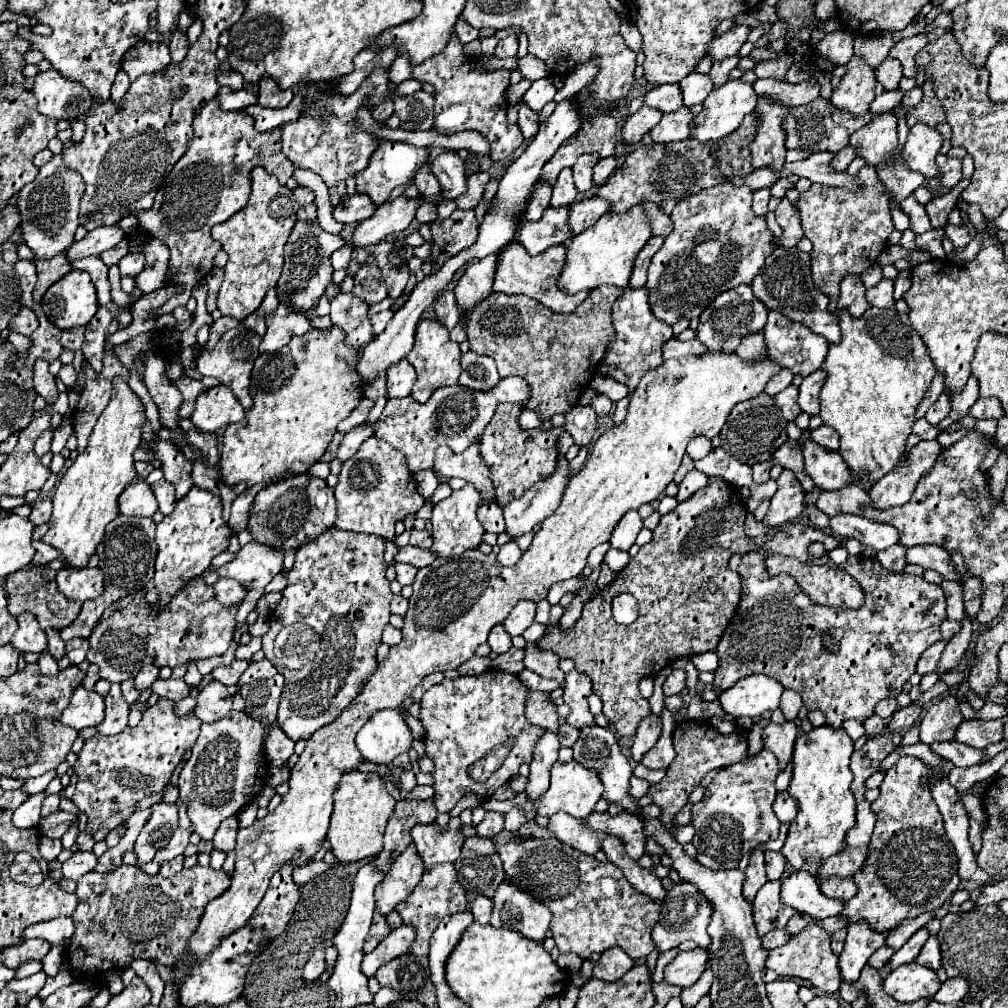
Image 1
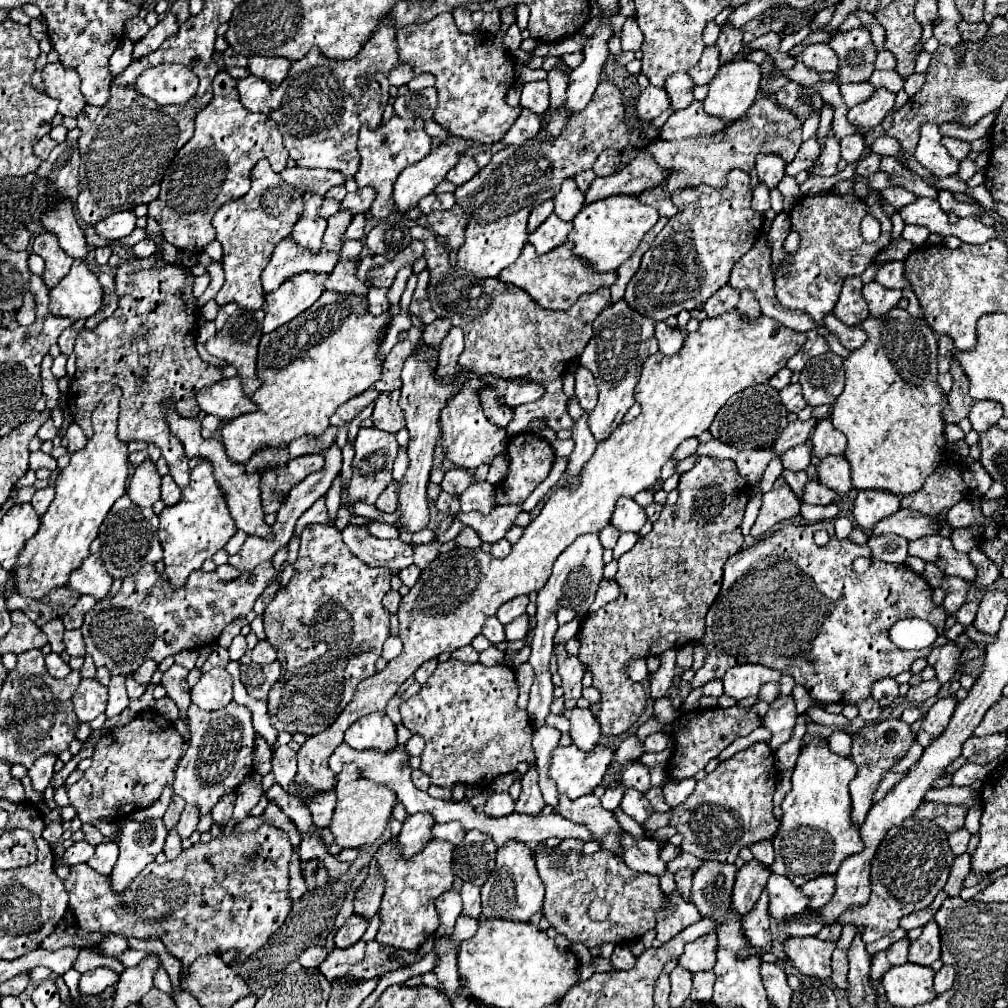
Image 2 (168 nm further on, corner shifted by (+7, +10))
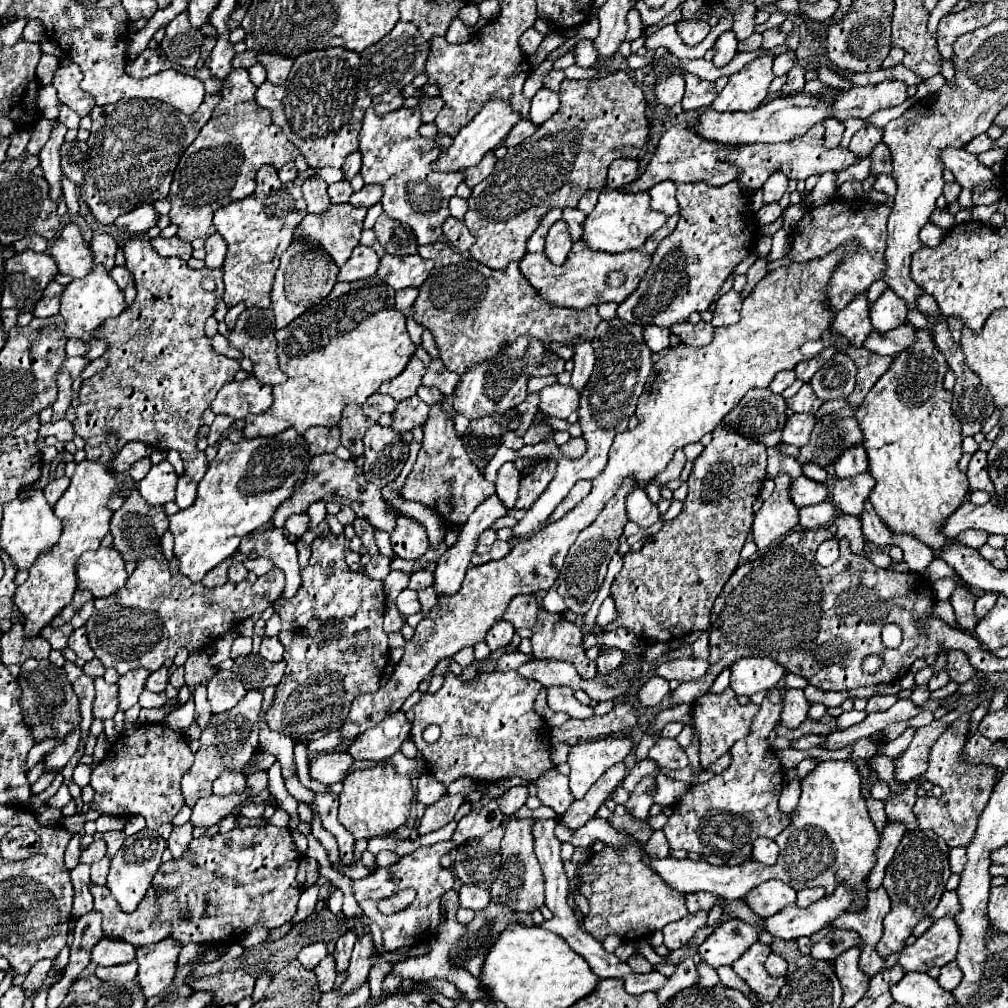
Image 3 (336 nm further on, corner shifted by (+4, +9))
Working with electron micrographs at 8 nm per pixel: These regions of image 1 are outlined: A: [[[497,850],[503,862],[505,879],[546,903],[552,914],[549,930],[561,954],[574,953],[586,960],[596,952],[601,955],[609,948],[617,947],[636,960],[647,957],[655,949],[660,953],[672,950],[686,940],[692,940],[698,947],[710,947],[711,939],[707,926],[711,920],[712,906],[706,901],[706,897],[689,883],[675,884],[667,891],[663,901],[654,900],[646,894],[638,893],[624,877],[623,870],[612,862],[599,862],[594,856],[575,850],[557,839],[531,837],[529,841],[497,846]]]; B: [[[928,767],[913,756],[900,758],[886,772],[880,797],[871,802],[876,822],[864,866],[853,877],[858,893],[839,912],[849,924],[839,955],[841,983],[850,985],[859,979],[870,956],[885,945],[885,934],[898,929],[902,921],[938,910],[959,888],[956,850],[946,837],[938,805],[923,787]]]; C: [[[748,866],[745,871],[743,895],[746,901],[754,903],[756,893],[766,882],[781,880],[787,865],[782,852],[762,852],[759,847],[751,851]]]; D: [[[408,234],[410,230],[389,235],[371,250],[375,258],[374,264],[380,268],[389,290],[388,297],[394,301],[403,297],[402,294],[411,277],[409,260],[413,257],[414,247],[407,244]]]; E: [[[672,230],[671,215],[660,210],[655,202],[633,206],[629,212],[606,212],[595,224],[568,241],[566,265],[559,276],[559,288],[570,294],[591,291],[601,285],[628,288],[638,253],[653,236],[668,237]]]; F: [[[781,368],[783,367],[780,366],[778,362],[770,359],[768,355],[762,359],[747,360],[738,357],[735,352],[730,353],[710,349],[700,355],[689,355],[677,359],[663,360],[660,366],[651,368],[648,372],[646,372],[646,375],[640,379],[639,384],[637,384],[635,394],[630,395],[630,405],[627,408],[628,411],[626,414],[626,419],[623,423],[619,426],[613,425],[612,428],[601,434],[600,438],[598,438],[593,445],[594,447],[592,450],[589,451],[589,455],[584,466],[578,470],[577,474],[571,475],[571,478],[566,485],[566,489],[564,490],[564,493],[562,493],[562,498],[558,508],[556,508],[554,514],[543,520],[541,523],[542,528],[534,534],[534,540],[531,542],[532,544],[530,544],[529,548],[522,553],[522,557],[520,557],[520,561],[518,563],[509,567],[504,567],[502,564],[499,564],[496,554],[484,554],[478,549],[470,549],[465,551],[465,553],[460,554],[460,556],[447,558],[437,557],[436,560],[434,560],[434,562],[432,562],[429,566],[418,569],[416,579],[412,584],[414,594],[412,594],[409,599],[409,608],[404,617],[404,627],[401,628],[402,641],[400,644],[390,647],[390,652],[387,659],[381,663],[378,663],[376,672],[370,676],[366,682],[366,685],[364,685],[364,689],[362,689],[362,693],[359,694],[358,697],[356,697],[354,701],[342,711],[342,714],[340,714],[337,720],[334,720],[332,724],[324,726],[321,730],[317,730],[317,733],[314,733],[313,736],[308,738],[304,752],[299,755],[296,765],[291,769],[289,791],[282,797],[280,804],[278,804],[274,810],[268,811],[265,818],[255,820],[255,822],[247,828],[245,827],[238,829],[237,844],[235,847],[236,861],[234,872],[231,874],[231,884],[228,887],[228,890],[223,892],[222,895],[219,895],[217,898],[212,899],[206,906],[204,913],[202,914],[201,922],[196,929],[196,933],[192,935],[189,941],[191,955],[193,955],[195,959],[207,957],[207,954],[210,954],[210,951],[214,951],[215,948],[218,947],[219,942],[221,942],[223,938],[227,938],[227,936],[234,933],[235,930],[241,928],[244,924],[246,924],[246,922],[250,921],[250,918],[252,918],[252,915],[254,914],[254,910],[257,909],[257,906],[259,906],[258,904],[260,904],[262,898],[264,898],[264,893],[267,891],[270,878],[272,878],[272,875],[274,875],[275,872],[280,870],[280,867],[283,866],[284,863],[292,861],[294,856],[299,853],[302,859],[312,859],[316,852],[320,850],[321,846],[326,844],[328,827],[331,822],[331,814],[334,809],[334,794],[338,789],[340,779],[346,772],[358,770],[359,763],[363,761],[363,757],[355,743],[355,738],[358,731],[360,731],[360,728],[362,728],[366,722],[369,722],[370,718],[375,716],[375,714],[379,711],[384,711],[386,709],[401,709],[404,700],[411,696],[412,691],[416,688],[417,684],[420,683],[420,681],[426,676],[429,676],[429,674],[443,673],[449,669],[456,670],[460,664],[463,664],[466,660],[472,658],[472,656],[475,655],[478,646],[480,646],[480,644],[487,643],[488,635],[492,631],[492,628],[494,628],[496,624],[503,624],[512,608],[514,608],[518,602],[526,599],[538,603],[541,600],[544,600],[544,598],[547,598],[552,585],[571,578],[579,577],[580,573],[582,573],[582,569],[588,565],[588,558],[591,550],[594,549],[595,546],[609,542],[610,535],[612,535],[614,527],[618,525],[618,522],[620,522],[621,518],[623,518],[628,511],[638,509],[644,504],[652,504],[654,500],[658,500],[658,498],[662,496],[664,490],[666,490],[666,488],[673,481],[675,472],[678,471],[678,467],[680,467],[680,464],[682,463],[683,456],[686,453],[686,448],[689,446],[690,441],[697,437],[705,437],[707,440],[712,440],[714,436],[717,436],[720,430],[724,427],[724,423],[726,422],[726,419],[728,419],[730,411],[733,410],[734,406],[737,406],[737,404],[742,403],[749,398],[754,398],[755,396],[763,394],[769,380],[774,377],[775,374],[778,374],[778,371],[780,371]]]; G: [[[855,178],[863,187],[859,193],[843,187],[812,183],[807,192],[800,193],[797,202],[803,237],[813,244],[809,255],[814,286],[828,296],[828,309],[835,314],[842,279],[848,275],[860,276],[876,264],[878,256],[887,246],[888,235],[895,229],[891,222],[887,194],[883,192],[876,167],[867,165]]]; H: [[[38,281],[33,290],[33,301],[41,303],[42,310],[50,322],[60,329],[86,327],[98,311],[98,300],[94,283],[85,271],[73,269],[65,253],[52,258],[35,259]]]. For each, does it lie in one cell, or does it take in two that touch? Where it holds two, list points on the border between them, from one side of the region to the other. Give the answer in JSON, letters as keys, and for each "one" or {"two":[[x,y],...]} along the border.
{"A":{"two":[[663,901],[658,919],[650,933],[655,948]]},"B":{"two":[[849,925],[862,920],[876,932],[884,934]]},"C":{"two":[[763,853],[764,867],[768,881]]},"D":"one","E":{"two":[[645,205],[644,208],[650,223],[650,231],[653,235]]},"F":"one","G":"one","H":{"two":[[73,269],[58,279],[43,294],[41,302]]}}

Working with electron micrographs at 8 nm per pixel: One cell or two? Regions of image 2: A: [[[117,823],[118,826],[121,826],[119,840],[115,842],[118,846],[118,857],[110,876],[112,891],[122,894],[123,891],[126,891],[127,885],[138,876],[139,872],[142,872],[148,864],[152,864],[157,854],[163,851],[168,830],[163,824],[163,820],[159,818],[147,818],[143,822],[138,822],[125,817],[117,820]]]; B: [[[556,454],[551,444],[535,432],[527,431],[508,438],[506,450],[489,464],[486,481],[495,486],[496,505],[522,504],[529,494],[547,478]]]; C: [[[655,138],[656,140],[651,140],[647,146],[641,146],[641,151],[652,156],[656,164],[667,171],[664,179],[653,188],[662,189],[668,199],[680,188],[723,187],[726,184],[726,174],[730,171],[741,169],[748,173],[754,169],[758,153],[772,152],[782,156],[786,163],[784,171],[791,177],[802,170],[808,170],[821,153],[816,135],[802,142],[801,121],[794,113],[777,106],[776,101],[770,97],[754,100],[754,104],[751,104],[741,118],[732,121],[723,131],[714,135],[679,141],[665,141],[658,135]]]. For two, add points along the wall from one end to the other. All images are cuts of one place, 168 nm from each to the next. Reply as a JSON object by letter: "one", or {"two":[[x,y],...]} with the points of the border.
{"A":"one","B":{"two":[[505,452],[507,460],[505,477],[495,486]]},"C":{"two":[[802,142],[793,158],[786,163]]}}

